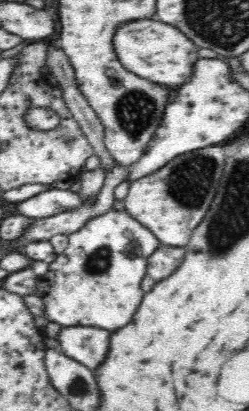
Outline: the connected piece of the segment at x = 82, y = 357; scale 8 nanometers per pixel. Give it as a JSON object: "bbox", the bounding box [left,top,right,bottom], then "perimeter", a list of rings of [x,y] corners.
{"bbox":[58,326,110,370],"perimeter":[[[63,326],[58,345],[68,357],[94,370],[108,355],[110,335],[108,330],[92,326]]]}

